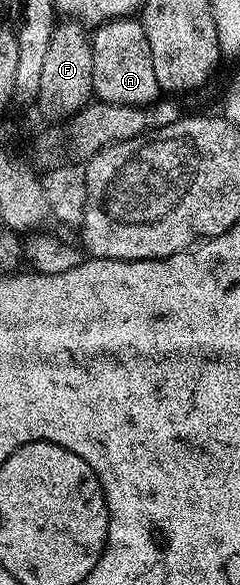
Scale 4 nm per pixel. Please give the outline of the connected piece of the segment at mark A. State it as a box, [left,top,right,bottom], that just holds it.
[91,17,162,106]

